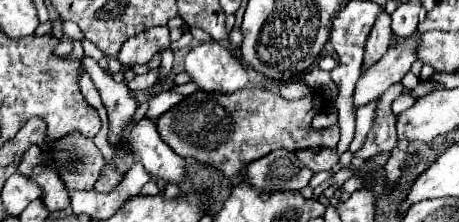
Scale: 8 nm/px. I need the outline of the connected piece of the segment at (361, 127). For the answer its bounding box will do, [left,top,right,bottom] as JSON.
[350,100,378,152]

